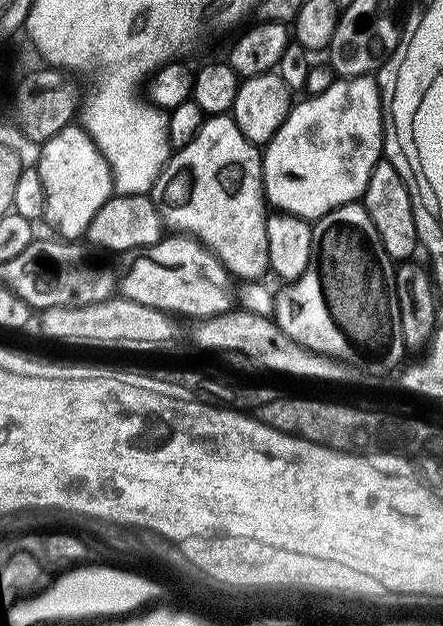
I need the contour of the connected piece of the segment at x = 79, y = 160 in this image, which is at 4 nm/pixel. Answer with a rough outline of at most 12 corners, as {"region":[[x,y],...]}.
{"region":[[80,124],[35,162],[44,220],[77,237],[114,196],[113,173]]}

